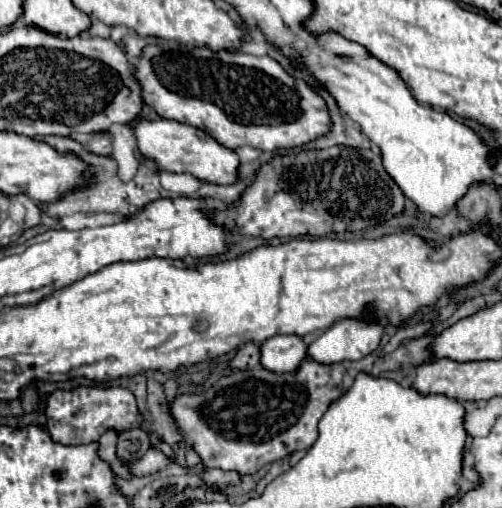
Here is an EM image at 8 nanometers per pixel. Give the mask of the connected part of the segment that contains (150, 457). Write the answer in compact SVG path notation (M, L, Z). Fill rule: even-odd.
M146 453L140 459L130 463L130 471L132 471L134 477L136 475L150 475L154 471L160 471L160 469L168 467L168 465L170 465L170 461L166 459L164 453Z

